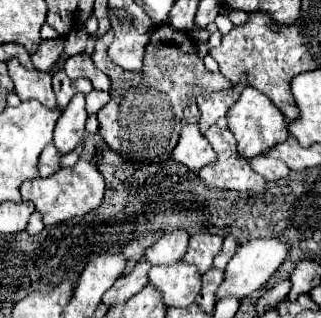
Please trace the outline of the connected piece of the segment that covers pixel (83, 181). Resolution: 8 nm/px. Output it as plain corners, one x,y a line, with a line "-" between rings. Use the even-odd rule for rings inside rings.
79,159
73,167
63,167
55,175
49,177
37,177
31,181
25,181
20,187
21,197
35,203
35,209
43,213
43,223
47,227
63,223
73,217
81,217
93,209
97,209
103,201
105,181
103,175
97,171
97,167
85,159

